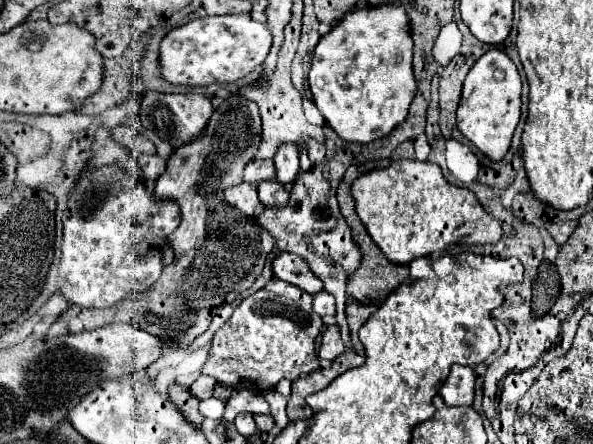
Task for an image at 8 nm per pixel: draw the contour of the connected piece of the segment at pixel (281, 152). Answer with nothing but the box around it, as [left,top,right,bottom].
[275,144,299,184]

